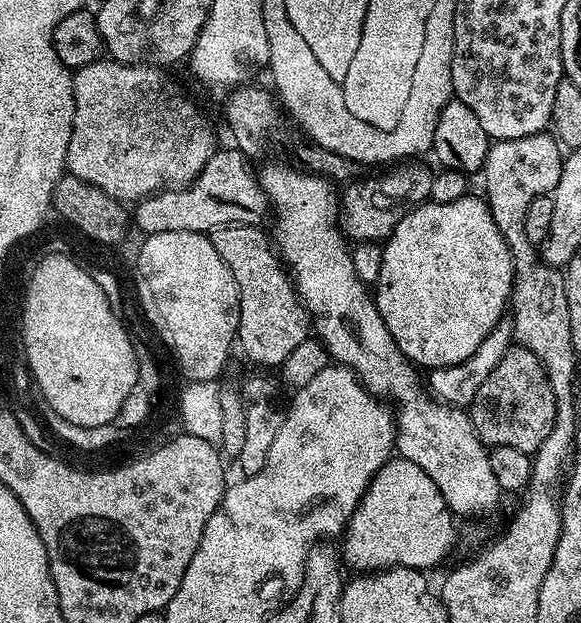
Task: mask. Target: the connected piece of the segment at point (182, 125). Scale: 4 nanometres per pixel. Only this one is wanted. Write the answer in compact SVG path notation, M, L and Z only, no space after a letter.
M114 60L90 62L80 70L74 71L73 100L75 101L75 119L73 120L72 136L67 149L66 173L81 179L82 182L88 182L97 188L101 188L101 192L113 196L117 201L124 204L135 204L138 203L140 198L147 198L150 194L157 194L159 191L168 188L186 186L188 182L193 181L205 168L205 164L209 164L209 160L215 155L217 149L215 130L211 127L210 120L199 111L198 104L167 74L170 73L158 66L130 66L124 62Z

